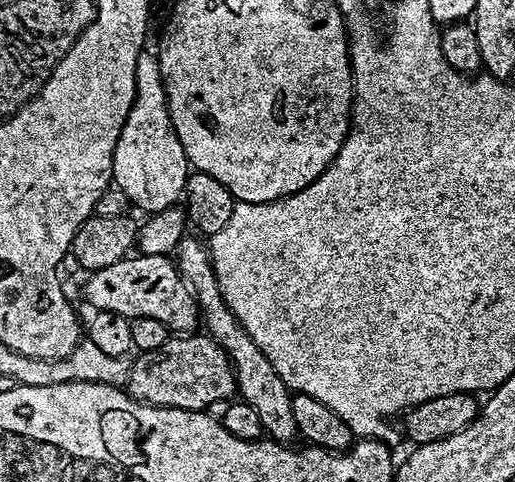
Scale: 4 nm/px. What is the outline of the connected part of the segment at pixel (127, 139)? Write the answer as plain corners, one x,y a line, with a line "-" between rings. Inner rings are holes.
141,52
136,65
136,95
120,129
112,157
112,182
126,192
129,203
143,212
171,210
181,201
188,182
188,157
174,132
168,111
168,97
155,53

